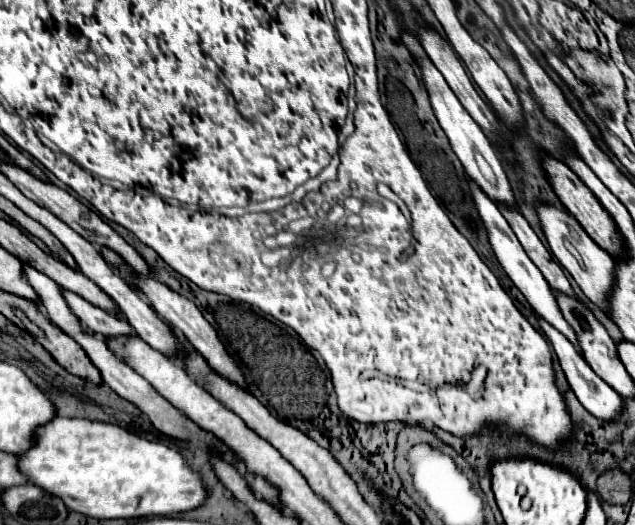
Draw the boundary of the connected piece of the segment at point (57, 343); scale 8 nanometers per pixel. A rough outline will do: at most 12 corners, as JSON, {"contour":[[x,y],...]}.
{"contour":[[22,299],[28,317],[44,329],[40,345],[70,373],[102,383],[86,351],[54,325],[38,303]]}

